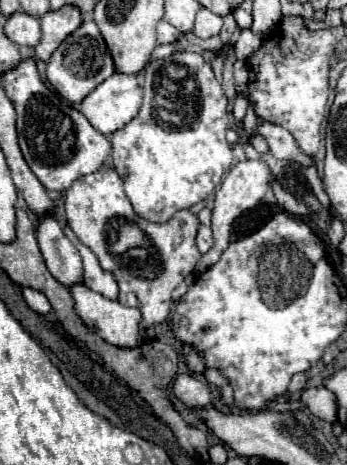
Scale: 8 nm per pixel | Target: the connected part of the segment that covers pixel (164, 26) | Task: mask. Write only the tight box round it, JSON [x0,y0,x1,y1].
[158,21,180,45]

